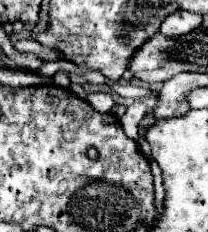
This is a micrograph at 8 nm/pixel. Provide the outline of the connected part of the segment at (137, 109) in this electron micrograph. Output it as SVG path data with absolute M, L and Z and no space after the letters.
M136 100L136 102L132 102L132 104L126 108L124 116L120 118L120 122L122 122L122 126L124 126L126 134L128 134L130 138L134 138L134 140L138 140L136 128L138 128L138 122L142 120L142 116L144 116L144 114L146 114L146 106L144 106L144 102Z

